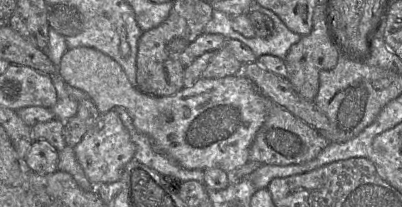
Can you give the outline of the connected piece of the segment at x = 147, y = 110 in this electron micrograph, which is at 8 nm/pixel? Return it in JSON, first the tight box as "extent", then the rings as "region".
{"extent":[56,47,271,173],"region":[[[90,47],[68,49],[56,73],[66,84],[86,92],[100,114],[115,108],[126,109],[137,130],[148,136],[157,150],[186,169],[218,168],[229,173],[244,165],[249,159],[254,138],[267,118],[271,102],[243,74],[223,78],[201,78],[193,86],[184,87],[174,95],[152,96],[133,87],[122,67],[114,59]]]}

